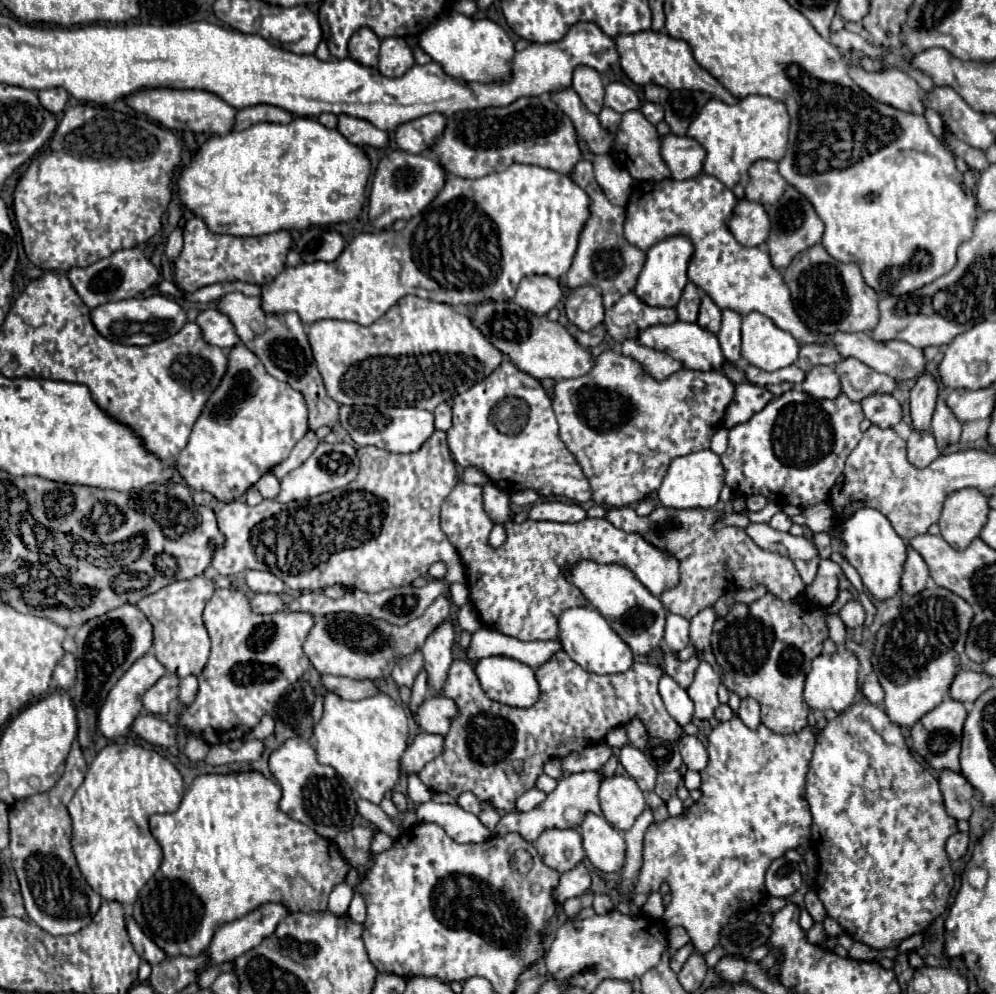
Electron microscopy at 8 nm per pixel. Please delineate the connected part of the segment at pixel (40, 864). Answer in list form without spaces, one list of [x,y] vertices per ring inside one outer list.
[[[74,742],[66,760],[64,776],[48,792],[18,800],[10,808],[10,852],[24,906],[30,920],[52,936],[82,930],[92,922],[100,908],[100,896],[84,880],[70,846],[72,820],[66,806],[72,800],[72,794],[84,782],[84,774],[86,762],[80,744]]]

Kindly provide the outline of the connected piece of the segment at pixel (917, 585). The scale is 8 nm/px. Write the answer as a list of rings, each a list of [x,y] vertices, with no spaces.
[[[908,548],[908,560],[902,576],[902,592],[908,596],[920,594],[920,590],[926,588],[926,580],[928,580],[926,562],[920,558],[920,554],[916,554],[916,550]]]

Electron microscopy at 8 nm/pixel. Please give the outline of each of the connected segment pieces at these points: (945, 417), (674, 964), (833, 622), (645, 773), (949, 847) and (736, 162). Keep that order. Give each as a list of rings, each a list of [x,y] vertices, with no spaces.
[[[938,396],[936,412],[932,418],[932,434],[938,442],[938,448],[944,450],[948,444],[958,442],[960,440],[960,428],[962,428],[962,422],[946,406],[946,400],[942,396]]]
[[[686,944],[684,948],[680,948],[674,956],[672,956],[672,960],[670,960],[670,968],[678,974],[680,972],[680,968],[684,966],[684,962],[686,962],[686,958],[690,956],[690,952],[694,950],[694,946],[692,944]]]
[[[826,614],[826,628],[828,628],[828,638],[834,640],[836,646],[844,646],[844,636],[846,636],[846,626],[836,614]]]
[[[624,746],[620,750],[618,760],[626,768],[626,772],[636,780],[636,784],[640,786],[640,790],[650,792],[654,788],[658,772],[650,766],[650,762],[646,760],[644,752],[640,752],[640,750],[632,748],[632,746]]]
[[[956,832],[946,842],[946,852],[948,852],[950,860],[962,858],[964,852],[966,852],[966,848],[968,848],[968,834],[962,834],[962,832]]]
[[[746,96],[736,104],[724,104],[718,98],[710,98],[700,114],[688,126],[690,138],[700,142],[706,150],[704,174],[716,176],[724,182],[738,200],[744,198],[744,188],[748,184],[748,168],[762,158],[778,162],[786,152],[790,118],[784,102],[768,96]]]

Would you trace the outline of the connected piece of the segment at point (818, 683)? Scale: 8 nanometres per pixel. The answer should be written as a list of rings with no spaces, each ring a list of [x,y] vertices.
[[[838,648],[830,656],[816,656],[804,682],[804,700],[812,710],[818,712],[844,712],[856,698],[858,692],[858,658],[846,648]]]

